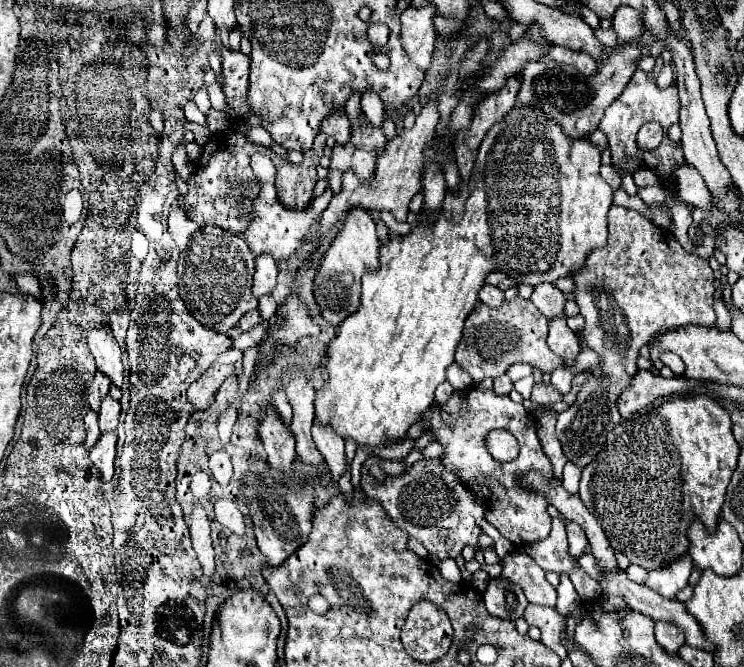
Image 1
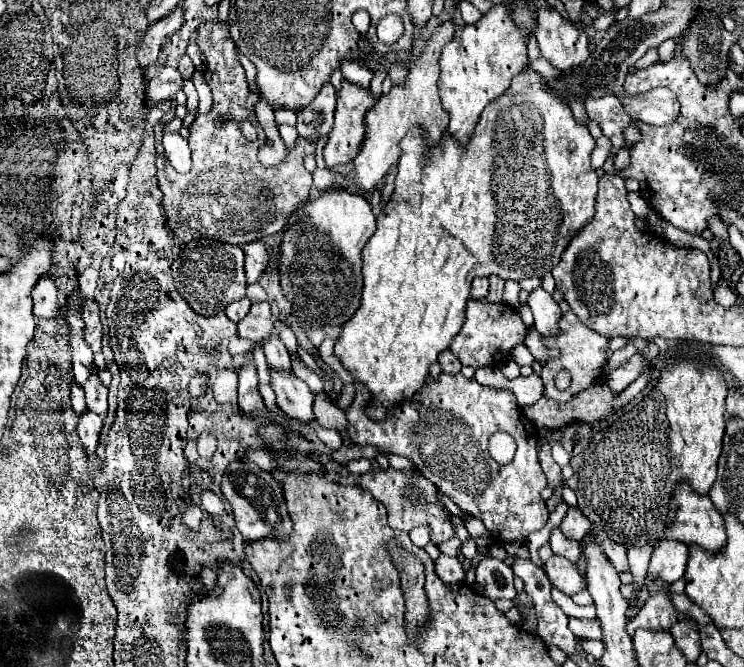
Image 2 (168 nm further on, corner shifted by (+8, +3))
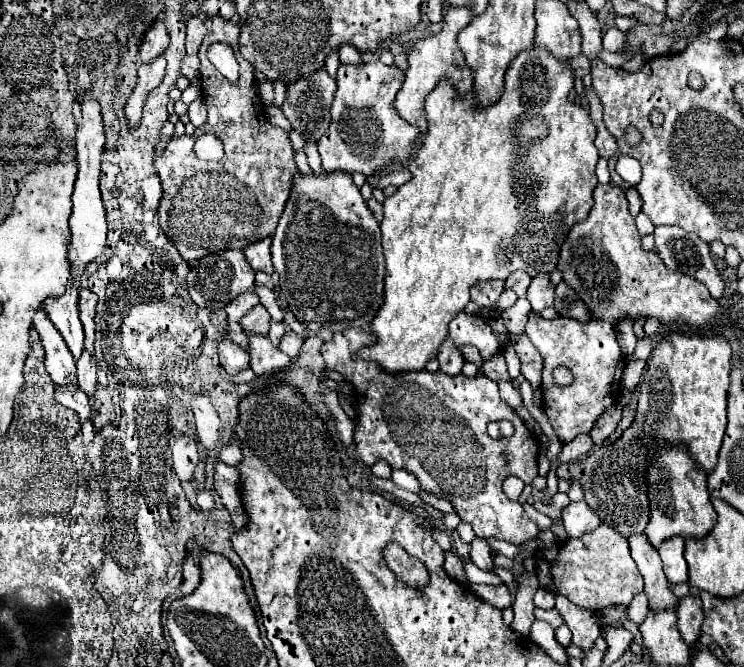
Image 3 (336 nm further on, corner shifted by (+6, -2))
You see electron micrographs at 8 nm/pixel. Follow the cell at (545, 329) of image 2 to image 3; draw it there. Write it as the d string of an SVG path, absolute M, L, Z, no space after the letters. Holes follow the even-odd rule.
M535 275L527 289L527 299L535 313L553 305L553 285L549 281L549 275Z

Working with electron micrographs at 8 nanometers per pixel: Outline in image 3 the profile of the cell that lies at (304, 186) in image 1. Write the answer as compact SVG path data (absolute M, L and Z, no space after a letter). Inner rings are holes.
M209 17L205 21L207 27L207 35L203 39L203 45L199 49L199 59L201 59L201 87L203 87L203 95L205 95L205 105L207 105L207 121L205 125L197 127L193 135L183 135L183 137L175 137L169 141L167 149L163 151L161 157L157 157L155 167L157 173L161 177L161 183L167 185L177 185L189 183L189 177L195 177L195 173L199 173L199 159L193 155L193 141L197 139L199 133L211 131L217 139L223 141L225 145L225 157L219 163L205 163L201 161L201 193L197 199L189 199L193 201L191 205L185 207L177 207L177 215L159 215L159 225L163 229L163 233L167 235L167 239L173 241L181 241L181 251L179 253L189 253L189 261L201 261L203 257L207 257L207 253L217 253L217 251L227 251L231 249L231 237L235 239L235 235L231 235L231 205L241 205L241 219L243 221L239 225L239 233L237 233L237 241L247 247L255 241L259 241L261 237L273 235L275 233L275 225L281 217L281 211L285 207L285 201L289 197L289 189L293 185L293 175L299 173L295 161L293 161L293 147L291 141L287 137L287 131L269 125L267 117L265 117L265 109L263 103L257 95L257 81L253 77L253 65L249 61L245 61L241 57L241 53L237 51L237 39L239 39L239 25L233 23L231 19L223 19L223 17ZM213 43L227 43L231 45L237 61L239 61L239 81L231 83L227 81L215 67L213 63L207 59L207 47Z

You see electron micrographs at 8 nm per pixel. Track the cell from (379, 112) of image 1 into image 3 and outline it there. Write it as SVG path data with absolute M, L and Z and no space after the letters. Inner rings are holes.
M341 43L339 45L339 55L341 55L341 61L343 63L353 63L353 65L361 65L359 61L359 51L353 47L353 45L349 45L349 43Z

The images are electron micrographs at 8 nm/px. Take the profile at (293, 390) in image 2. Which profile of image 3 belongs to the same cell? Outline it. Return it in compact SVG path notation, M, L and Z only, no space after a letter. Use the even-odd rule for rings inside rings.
M247 333L249 345L247 345L247 353L251 355L251 369L255 371L255 375L259 377L267 377L273 371L285 369L289 365L289 357L279 351L275 345L271 345L271 339L267 335L259 335L259 333Z

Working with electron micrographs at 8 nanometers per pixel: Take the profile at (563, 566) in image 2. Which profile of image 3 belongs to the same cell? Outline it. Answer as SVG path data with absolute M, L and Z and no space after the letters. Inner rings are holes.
M557 597L555 609L563 617L565 625L573 631L573 643L579 645L581 649L591 649L593 641L601 635L597 615L589 609L573 605L567 597Z

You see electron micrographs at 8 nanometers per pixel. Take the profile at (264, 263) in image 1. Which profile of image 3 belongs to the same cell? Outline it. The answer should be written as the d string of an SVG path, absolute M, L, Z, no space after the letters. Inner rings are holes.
M265 237L257 243L247 245L245 249L245 257L251 263L251 267L255 271L263 271L267 275L273 273L273 263L271 263L271 237Z

